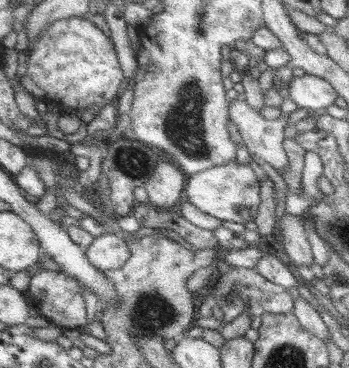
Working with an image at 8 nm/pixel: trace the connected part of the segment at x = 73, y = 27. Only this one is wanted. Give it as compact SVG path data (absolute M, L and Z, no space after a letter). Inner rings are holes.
M72 16L50 23L38 33L38 37L28 45L26 76L46 94L44 101L57 104L62 114L76 114L77 110L88 106L100 108L117 101L123 74L118 63L112 40L92 21L83 16Z

